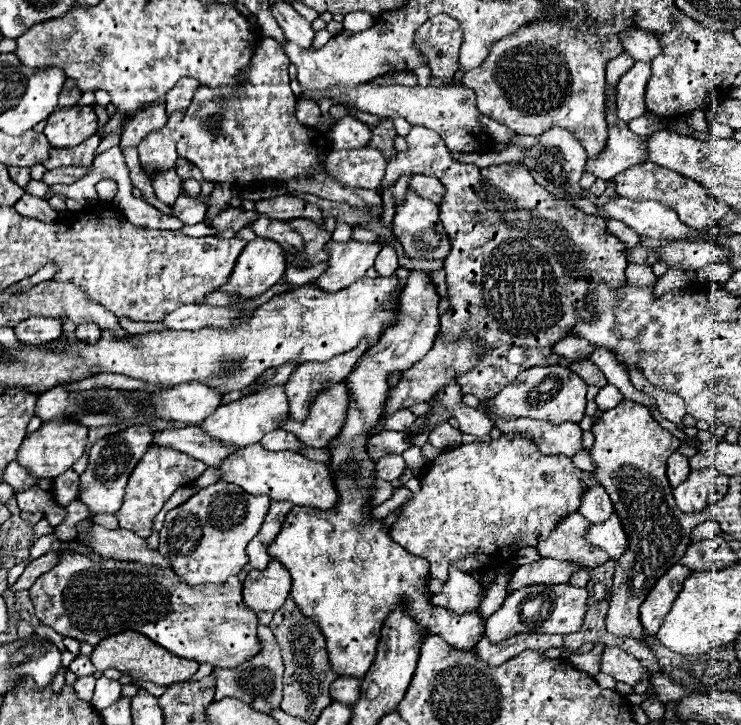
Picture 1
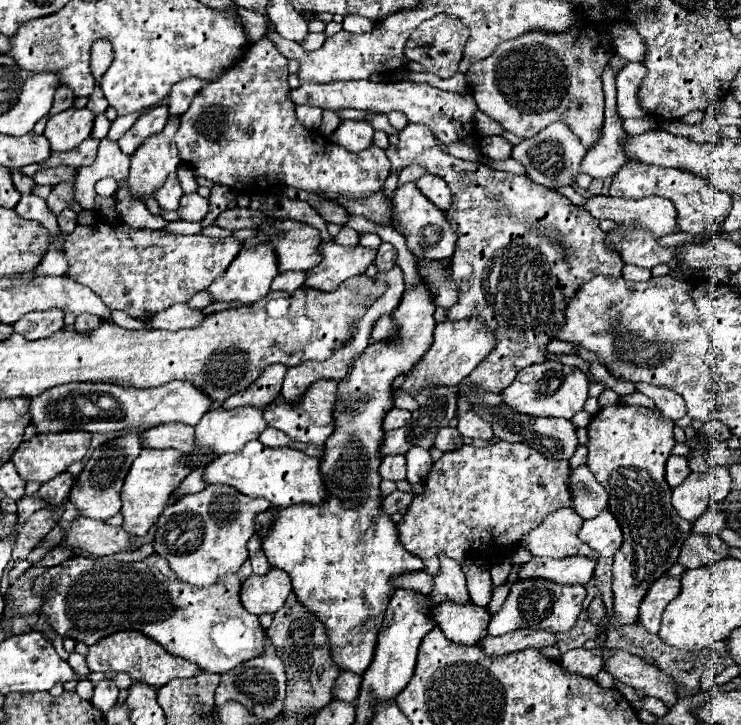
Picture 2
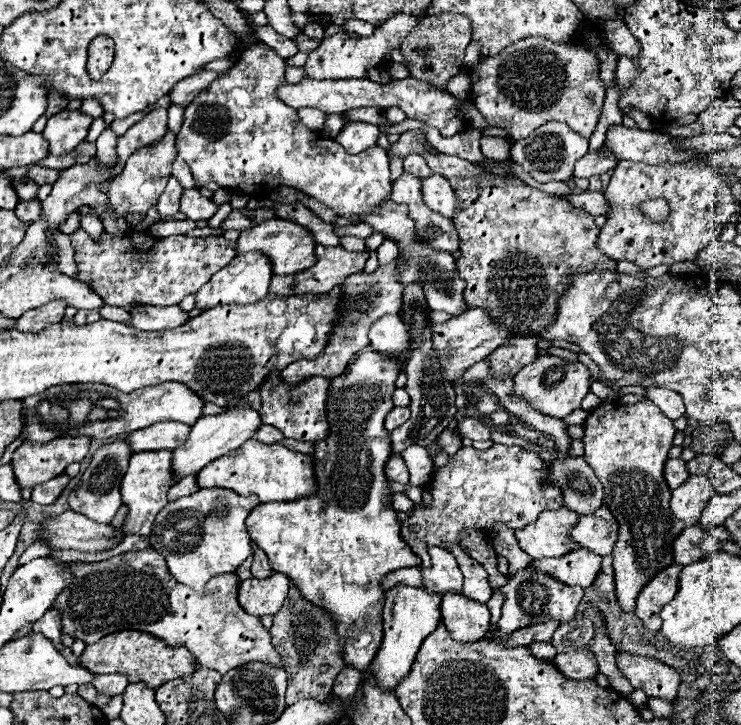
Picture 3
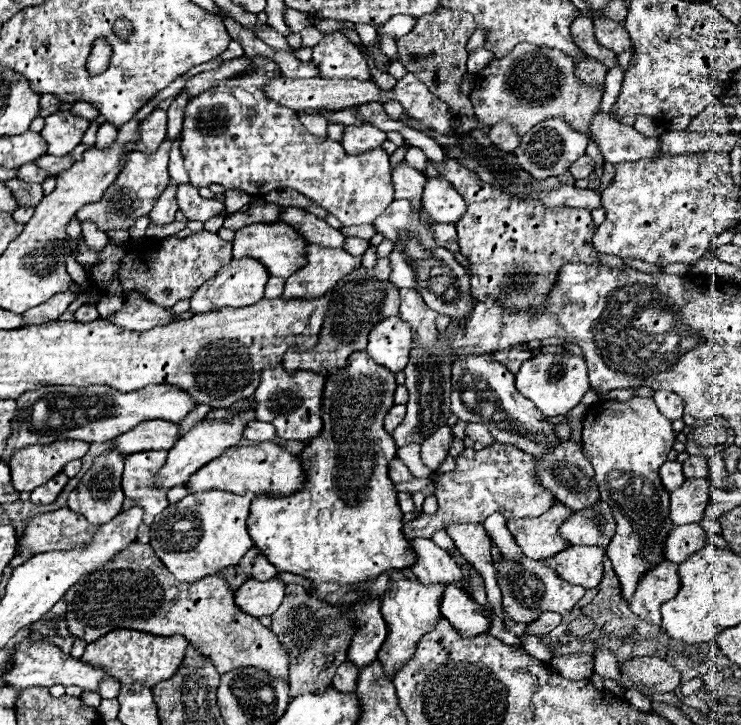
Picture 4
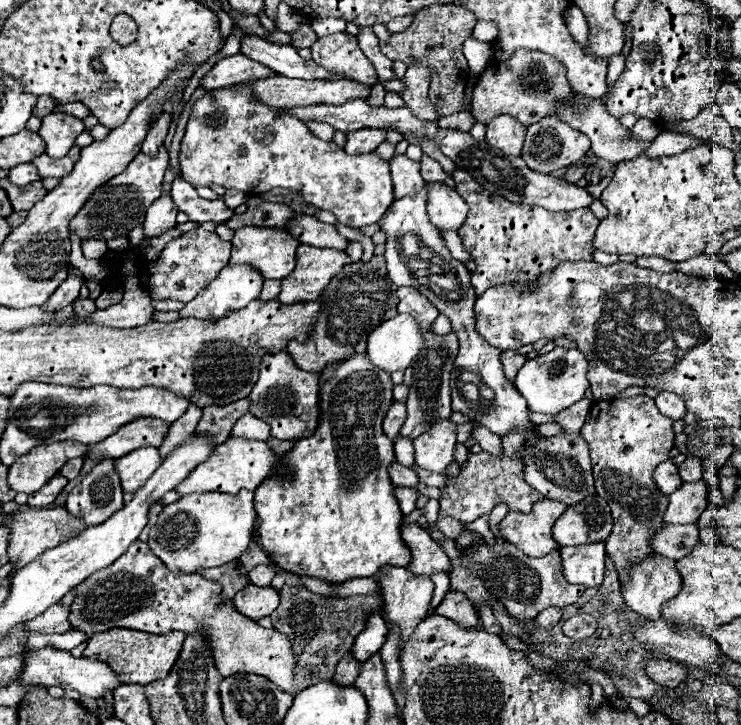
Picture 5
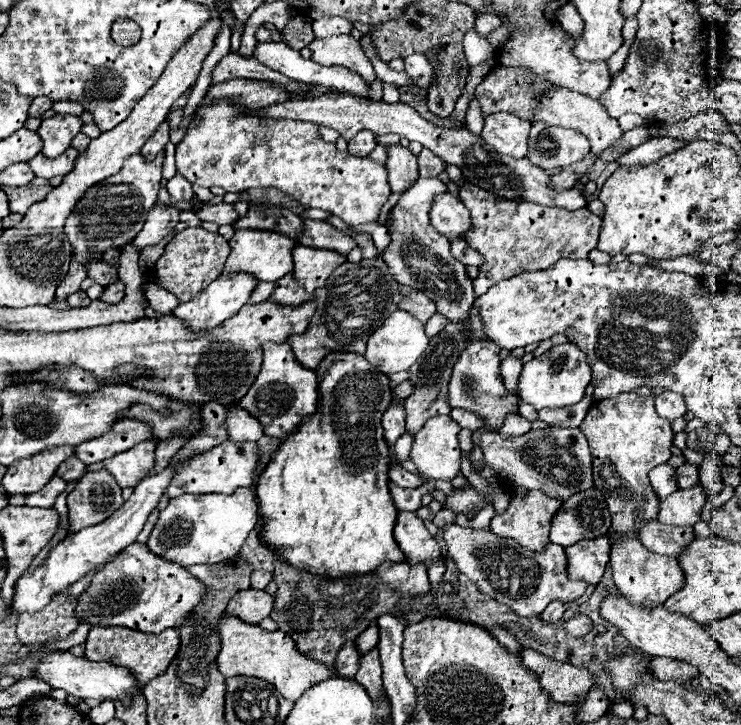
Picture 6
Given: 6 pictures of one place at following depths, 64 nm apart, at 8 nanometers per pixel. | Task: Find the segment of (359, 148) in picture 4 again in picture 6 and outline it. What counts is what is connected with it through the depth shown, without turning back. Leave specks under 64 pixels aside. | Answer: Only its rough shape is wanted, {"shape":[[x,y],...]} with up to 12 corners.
{"shape":[[358,132],[348,140],[352,156],[368,156],[376,148],[374,132]]}

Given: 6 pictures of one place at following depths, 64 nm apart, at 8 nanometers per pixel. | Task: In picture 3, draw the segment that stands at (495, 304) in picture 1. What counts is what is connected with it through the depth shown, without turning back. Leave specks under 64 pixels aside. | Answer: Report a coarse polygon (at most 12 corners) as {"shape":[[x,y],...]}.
{"shape":[[406,130],[460,206],[466,310],[514,336],[490,374],[534,362],[572,268],[616,272],[594,216]]}

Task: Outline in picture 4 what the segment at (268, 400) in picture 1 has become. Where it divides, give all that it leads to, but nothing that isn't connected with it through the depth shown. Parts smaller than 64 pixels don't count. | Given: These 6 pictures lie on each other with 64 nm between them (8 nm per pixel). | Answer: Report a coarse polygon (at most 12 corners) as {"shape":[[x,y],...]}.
{"shape":[[254,410],[200,420],[168,450],[158,488],[184,484],[244,438]]}

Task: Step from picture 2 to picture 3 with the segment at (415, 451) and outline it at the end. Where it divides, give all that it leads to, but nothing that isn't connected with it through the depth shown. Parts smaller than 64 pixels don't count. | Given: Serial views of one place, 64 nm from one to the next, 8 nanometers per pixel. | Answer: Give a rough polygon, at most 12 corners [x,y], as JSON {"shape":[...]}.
{"shape":[[410,446],[402,458],[410,484],[422,486],[434,472],[426,448]]}

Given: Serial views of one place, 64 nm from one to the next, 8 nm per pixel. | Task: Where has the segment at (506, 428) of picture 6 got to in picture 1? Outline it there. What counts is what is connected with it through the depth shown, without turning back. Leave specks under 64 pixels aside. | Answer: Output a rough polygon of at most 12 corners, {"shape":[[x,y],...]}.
{"shape":[[526,434],[420,476],[390,538],[468,574],[536,548],[598,484]]}

